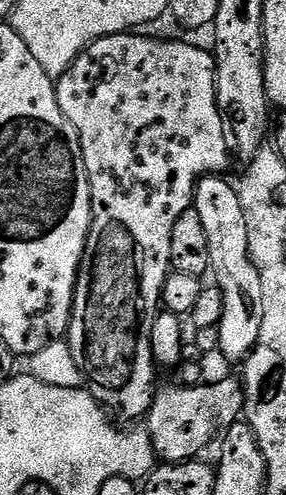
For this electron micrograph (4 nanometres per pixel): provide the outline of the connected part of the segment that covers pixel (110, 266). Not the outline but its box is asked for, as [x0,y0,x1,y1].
[55,31,233,421]

